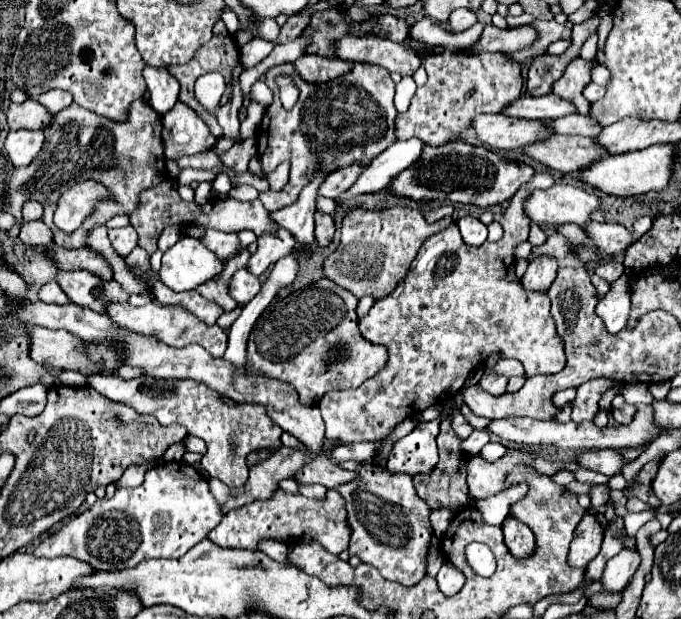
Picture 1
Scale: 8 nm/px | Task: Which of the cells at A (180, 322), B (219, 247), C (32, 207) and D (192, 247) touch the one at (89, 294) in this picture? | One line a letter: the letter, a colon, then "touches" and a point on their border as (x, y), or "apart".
A: touches (104, 306)
B: apart
C: apart
D: apart

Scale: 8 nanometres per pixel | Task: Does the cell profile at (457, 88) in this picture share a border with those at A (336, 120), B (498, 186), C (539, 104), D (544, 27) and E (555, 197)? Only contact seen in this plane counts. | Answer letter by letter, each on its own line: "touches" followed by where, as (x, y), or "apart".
A: touches (395, 127)
B: touches (440, 144)
C: touches (508, 102)
D: touches (513, 60)
E: apart

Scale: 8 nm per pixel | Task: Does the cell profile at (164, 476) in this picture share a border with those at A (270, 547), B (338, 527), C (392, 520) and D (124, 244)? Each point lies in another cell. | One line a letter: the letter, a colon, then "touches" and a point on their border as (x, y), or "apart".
A: apart
B: touches (214, 528)
C: apart
D: apart

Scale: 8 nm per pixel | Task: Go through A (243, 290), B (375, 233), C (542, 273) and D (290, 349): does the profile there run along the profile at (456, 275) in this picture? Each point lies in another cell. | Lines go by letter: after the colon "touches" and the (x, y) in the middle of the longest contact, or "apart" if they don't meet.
A: apart
B: touches (414, 260)
C: touches (529, 291)
D: touches (370, 376)

